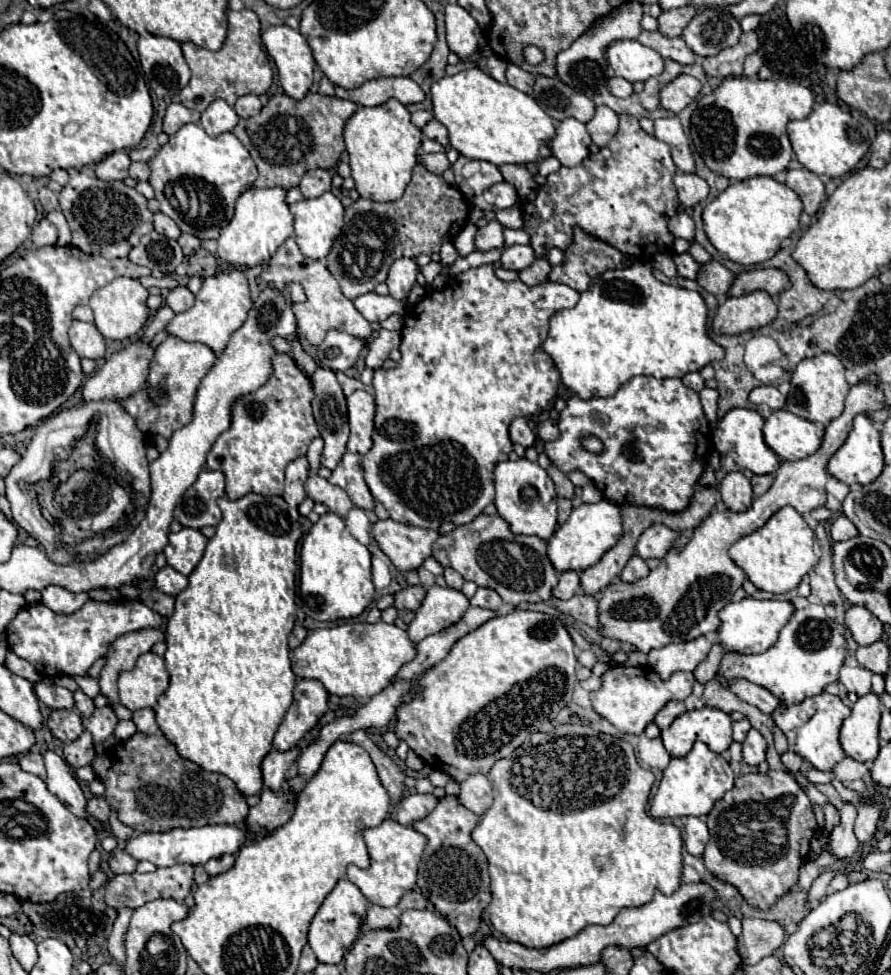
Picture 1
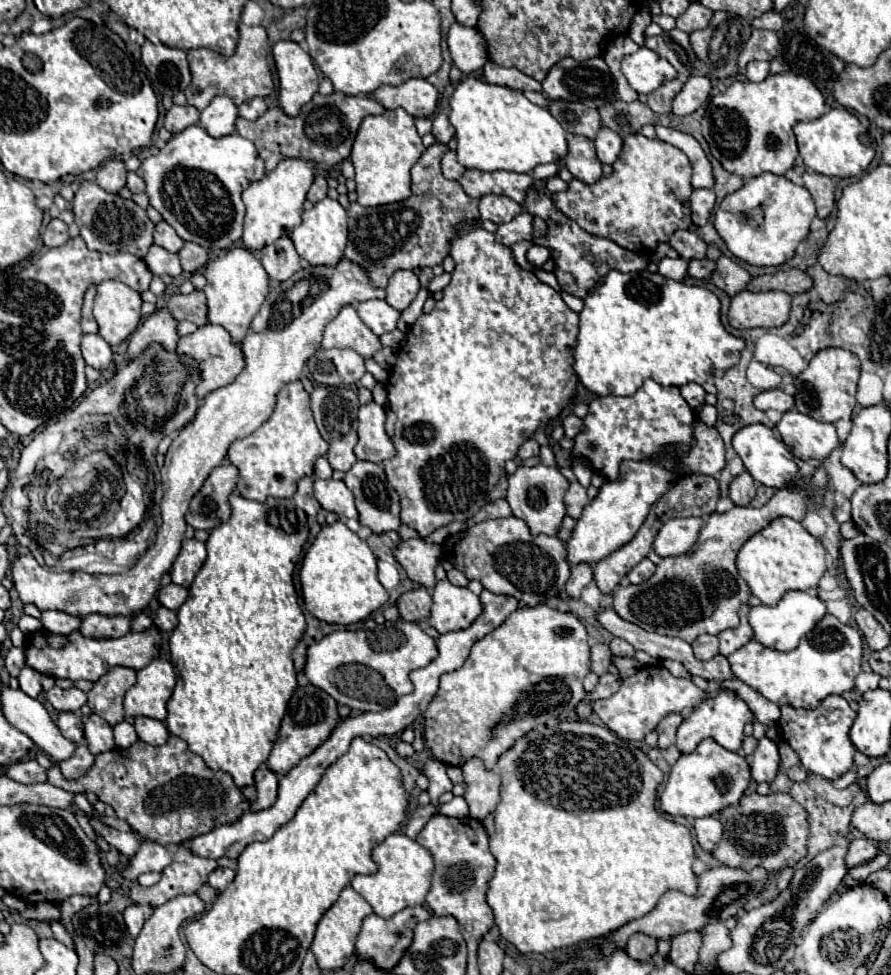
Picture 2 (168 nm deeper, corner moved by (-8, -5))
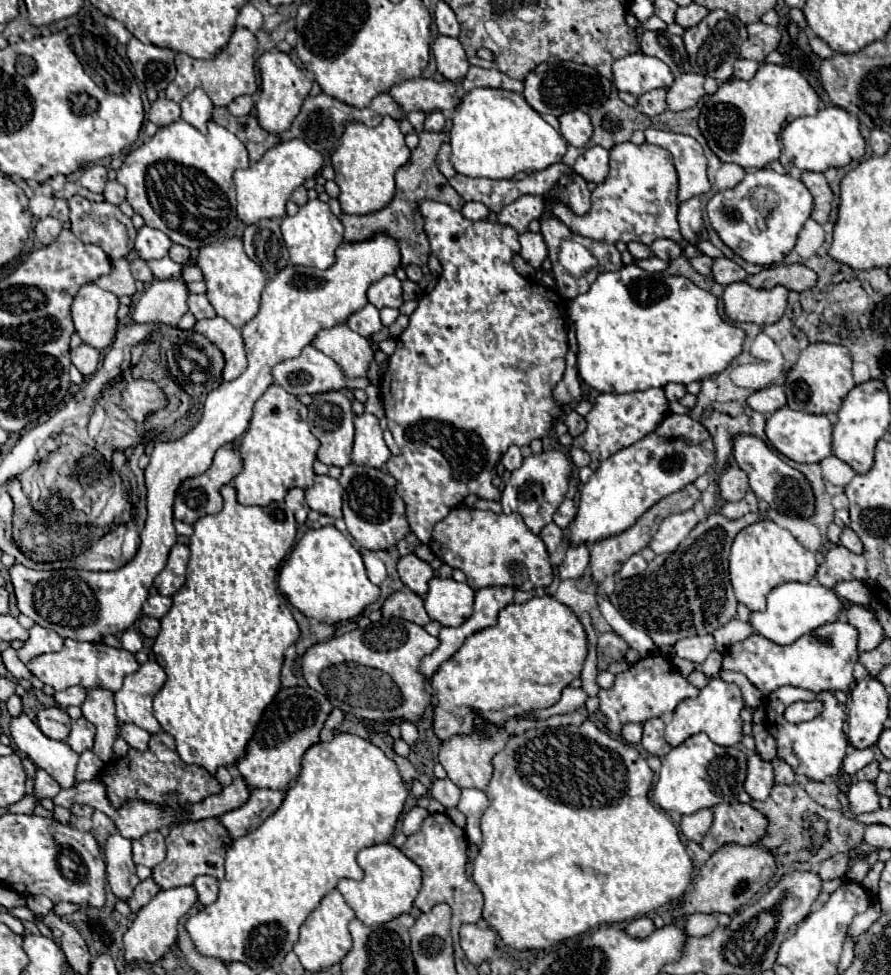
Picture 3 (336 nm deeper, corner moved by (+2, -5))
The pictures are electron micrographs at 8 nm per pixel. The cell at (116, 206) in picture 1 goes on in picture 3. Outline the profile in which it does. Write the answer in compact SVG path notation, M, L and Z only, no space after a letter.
M74 195L68 199L68 207L70 207L70 223L72 223L72 233L84 241L84 243L92 243L104 249L104 253L110 259L124 259L128 257L128 253L134 249L134 239L136 239L136 229L130 221L130 217L126 217L118 205L112 203L96 203L96 201L88 201L82 195Z

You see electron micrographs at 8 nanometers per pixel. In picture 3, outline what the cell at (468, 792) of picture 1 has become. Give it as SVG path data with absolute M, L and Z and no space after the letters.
M486 727L486 739L480 739L478 735L456 735L450 741L440 745L440 755L438 761L442 763L442 767L448 773L448 779L458 785L460 789L486 789L486 785L492 779L492 763L490 759L496 755L496 751L500 751L500 747L504 747L506 743L506 731L504 729L496 729L496 727Z

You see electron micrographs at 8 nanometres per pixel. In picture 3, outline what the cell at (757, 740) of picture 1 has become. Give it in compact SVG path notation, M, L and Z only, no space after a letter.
M756 751L748 757L748 771L746 771L746 781L744 789L748 795L756 801L764 801L774 785L774 773L772 773L772 763L764 761Z

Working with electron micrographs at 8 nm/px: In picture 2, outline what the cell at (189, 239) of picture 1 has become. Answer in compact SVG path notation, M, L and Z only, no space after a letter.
M184 243L184 247L180 249L178 255L182 261L182 269L186 273L194 273L208 263L208 251L196 243Z

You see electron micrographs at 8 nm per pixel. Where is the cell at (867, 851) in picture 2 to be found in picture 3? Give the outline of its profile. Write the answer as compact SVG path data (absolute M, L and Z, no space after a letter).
M836 853L830 859L822 861L822 865L818 869L818 875L822 877L822 881L836 879L836 877L844 877L848 865L850 865L850 857L846 853Z

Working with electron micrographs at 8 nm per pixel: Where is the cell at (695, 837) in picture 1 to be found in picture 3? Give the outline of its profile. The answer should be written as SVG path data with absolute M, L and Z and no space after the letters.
M700 809L692 815L684 815L680 821L682 833L694 843L702 843L704 835L710 831L710 827L712 827L712 811L710 809Z

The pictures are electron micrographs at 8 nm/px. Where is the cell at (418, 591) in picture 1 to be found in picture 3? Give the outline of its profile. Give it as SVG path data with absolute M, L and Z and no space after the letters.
M410 589L392 593L382 605L382 615L384 617L402 617L402 619L408 619L422 627L430 623L430 617L424 609L422 599L416 593L412 593Z

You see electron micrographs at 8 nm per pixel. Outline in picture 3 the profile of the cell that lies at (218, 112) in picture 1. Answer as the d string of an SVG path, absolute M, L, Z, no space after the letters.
M196 89L190 95L186 95L182 99L180 107L182 107L182 119L184 121L194 125L200 133L208 133L206 125L212 119L214 103L210 101L210 97L202 89Z

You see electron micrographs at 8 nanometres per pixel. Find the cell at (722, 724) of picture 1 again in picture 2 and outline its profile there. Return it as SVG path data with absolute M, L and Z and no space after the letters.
M722 689L722 691L718 691L716 697L702 701L692 711L692 715L682 721L682 725L678 727L678 735L676 735L676 747L680 749L680 753L692 753L702 739L712 737L722 747L726 747L730 751L738 751L742 745L742 737L744 737L744 725L752 719L754 719L754 715L748 709L748 705L734 691Z

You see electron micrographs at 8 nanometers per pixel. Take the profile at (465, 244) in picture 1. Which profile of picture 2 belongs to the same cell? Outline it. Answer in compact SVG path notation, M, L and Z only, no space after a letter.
M468 221L458 223L456 231L458 235L450 241L450 257L456 263L452 271L452 279L442 289L442 299L436 301L434 309L428 315L420 315L416 323L410 327L406 335L406 345L398 353L398 361L392 367L390 377L384 385L388 393L388 405L396 413L396 433L392 437L396 447L396 457L384 463L384 471L392 487L402 497L402 513L400 513L402 523L416 529L422 537L428 537L434 529L444 527L452 521L466 521L474 517L480 511L480 507L490 503L492 501L490 493L496 489L500 477L504 475L504 463L516 457L518 447L526 439L530 439L542 423L550 423L564 411L578 385L578 375L574 375L574 355L572 355L574 339L578 335L578 313L568 309L560 293L540 283L532 271L524 271L522 267L518 267L518 263L512 257L512 249L508 245L498 243L494 233L488 233L482 225L468 223Z

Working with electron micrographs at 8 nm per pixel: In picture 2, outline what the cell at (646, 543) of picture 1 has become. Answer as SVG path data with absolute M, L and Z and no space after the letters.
M674 517L668 523L662 525L662 529L656 535L654 551L660 557L676 557L696 543L698 531L702 527L700 517Z

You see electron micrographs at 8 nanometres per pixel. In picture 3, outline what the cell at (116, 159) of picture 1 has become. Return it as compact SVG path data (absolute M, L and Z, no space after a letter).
M90 165L80 177L80 183L94 193L102 193L106 187L106 181L108 181L108 175L106 175L106 167L102 165Z

